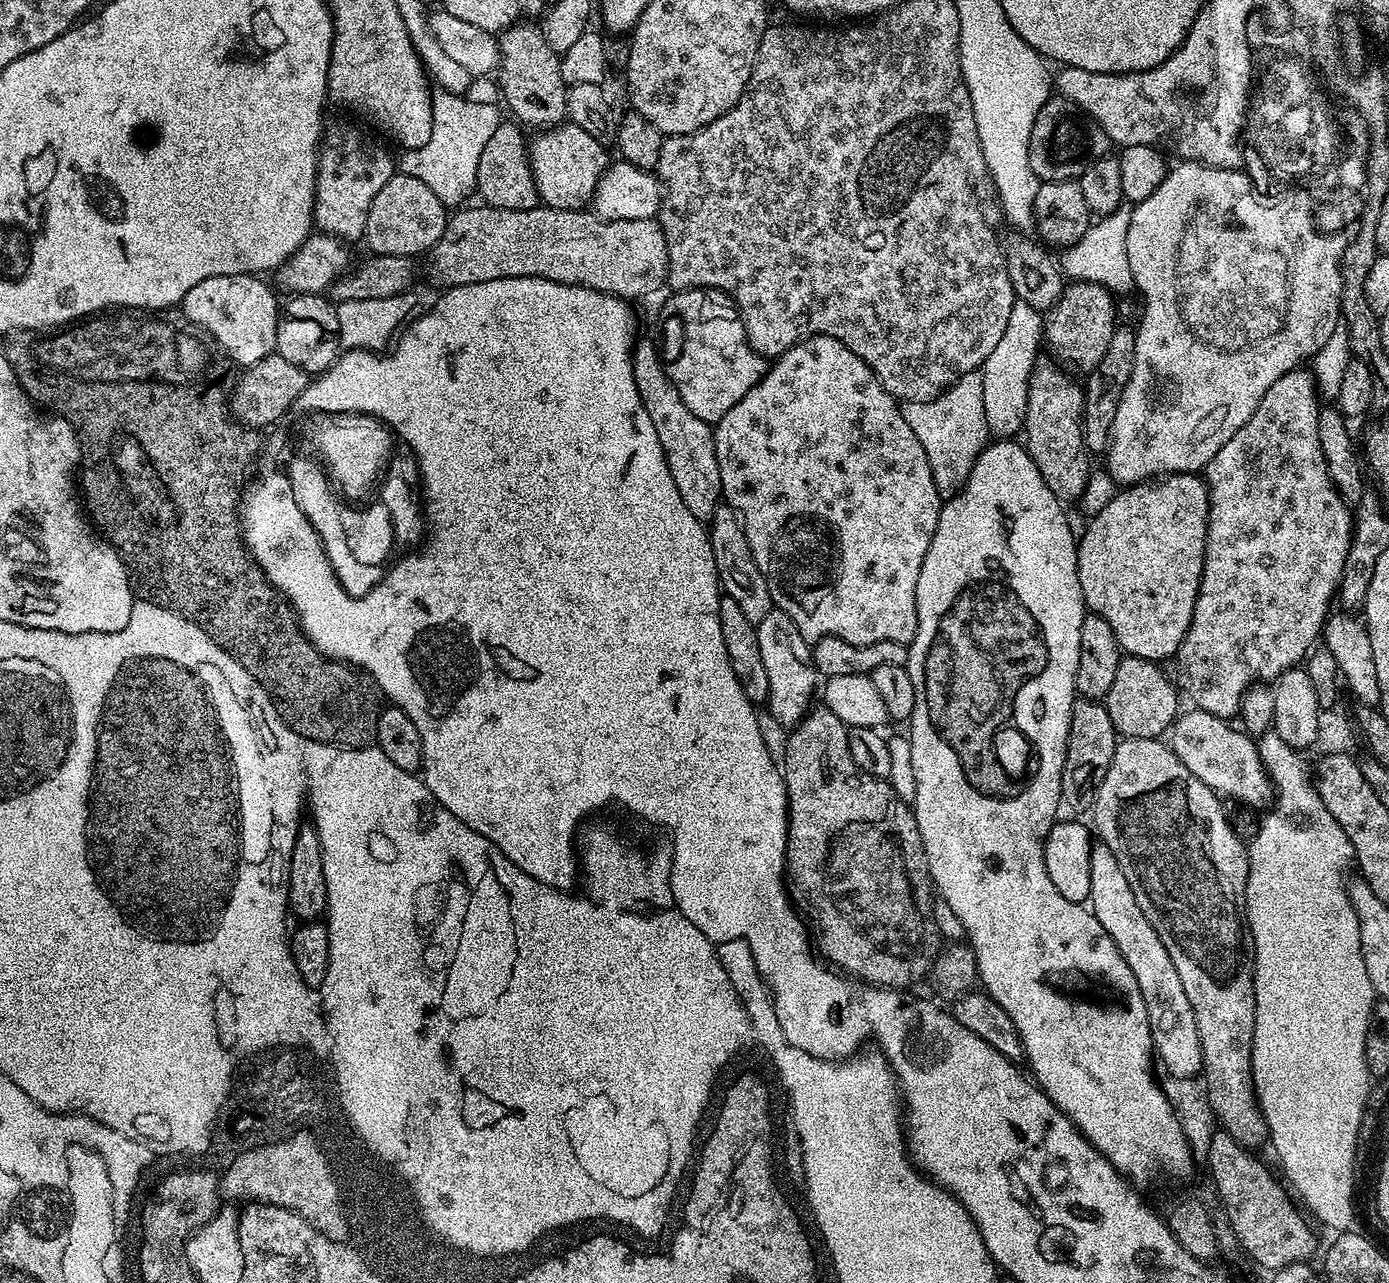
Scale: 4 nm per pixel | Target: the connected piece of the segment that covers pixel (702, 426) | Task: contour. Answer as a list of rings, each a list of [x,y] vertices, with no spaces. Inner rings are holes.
[[[637,339],[632,349],[632,369],[638,394],[650,414],[650,422],[654,422],[658,442],[662,442],[662,450],[666,454],[666,466],[670,466],[670,478],[674,478],[674,486],[678,486],[682,502],[686,502],[694,518],[702,522],[711,521],[722,504],[722,474],[714,454],[713,425],[698,418],[698,414],[692,413],[686,402],[682,402],[682,394],[678,394],[668,376],[665,361],[660,361],[660,352],[650,341]]]

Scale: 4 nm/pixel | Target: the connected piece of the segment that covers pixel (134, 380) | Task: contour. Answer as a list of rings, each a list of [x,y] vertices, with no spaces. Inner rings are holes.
[[[102,314],[91,318],[81,318],[67,326],[55,330],[37,330],[34,332],[13,332],[7,337],[2,354],[10,362],[18,382],[24,392],[41,409],[51,410],[57,416],[72,423],[72,429],[80,438],[80,466],[78,484],[82,489],[82,504],[90,517],[91,523],[102,530],[103,539],[111,544],[112,549],[120,555],[124,569],[128,572],[128,581],[136,600],[145,600],[157,604],[160,608],[169,608],[187,620],[193,620],[218,646],[228,653],[263,686],[272,697],[284,724],[290,726],[298,735],[308,740],[317,740],[323,744],[335,744],[338,748],[366,748],[376,743],[378,718],[382,707],[382,693],[373,676],[363,670],[357,670],[343,660],[329,660],[323,656],[301,630],[291,604],[268,583],[264,571],[256,565],[242,539],[242,525],[237,520],[237,504],[239,492],[244,488],[241,472],[252,457],[253,429],[244,427],[230,411],[230,397],[234,387],[234,372],[226,368],[225,359],[218,360],[219,353],[215,347],[207,348],[196,336],[159,320],[159,315],[142,314],[136,320],[130,314]]]

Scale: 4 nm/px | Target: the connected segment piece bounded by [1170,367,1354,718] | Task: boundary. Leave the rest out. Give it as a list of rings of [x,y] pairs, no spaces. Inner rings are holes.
[[[1299,367],[1292,372],[1282,374],[1282,378],[1278,378],[1278,382],[1274,382],[1274,386],[1266,390],[1266,398],[1262,398],[1262,402],[1258,402],[1258,410],[1250,414],[1250,422],[1246,422],[1246,426],[1242,426],[1242,430],[1238,430],[1238,434],[1234,434],[1234,438],[1230,438],[1230,442],[1226,442],[1226,446],[1222,446],[1222,450],[1218,450],[1218,454],[1214,454],[1214,458],[1210,458],[1210,462],[1202,470],[1204,483],[1208,486],[1208,529],[1202,582],[1198,590],[1198,598],[1194,602],[1190,630],[1186,630],[1186,638],[1182,638],[1182,646],[1178,646],[1170,667],[1177,689],[1185,697],[1188,695],[1195,707],[1215,716],[1235,717],[1240,711],[1242,698],[1248,693],[1251,685],[1257,682],[1276,682],[1284,672],[1297,667],[1321,639],[1324,622],[1333,607],[1331,604],[1334,604],[1334,597],[1337,595],[1342,578],[1342,562],[1346,562],[1346,554],[1350,550],[1352,541],[1354,512],[1338,494],[1326,468],[1326,458],[1318,442],[1318,414],[1321,407],[1322,400],[1318,395],[1316,377],[1311,371]]]

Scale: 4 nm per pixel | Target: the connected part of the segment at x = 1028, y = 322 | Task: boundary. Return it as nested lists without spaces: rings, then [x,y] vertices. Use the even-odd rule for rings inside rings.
[[[1016,299],[1011,307],[1009,321],[1006,322],[1005,333],[1002,334],[1001,341],[994,346],[993,353],[980,369],[983,386],[983,405],[985,407],[986,422],[989,433],[995,439],[1013,439],[1017,437],[1024,426],[1026,412],[1026,399],[1029,398],[1029,378],[1032,376],[1033,366],[1038,359],[1038,348],[1043,341],[1043,315],[1034,310],[1026,302]]]

